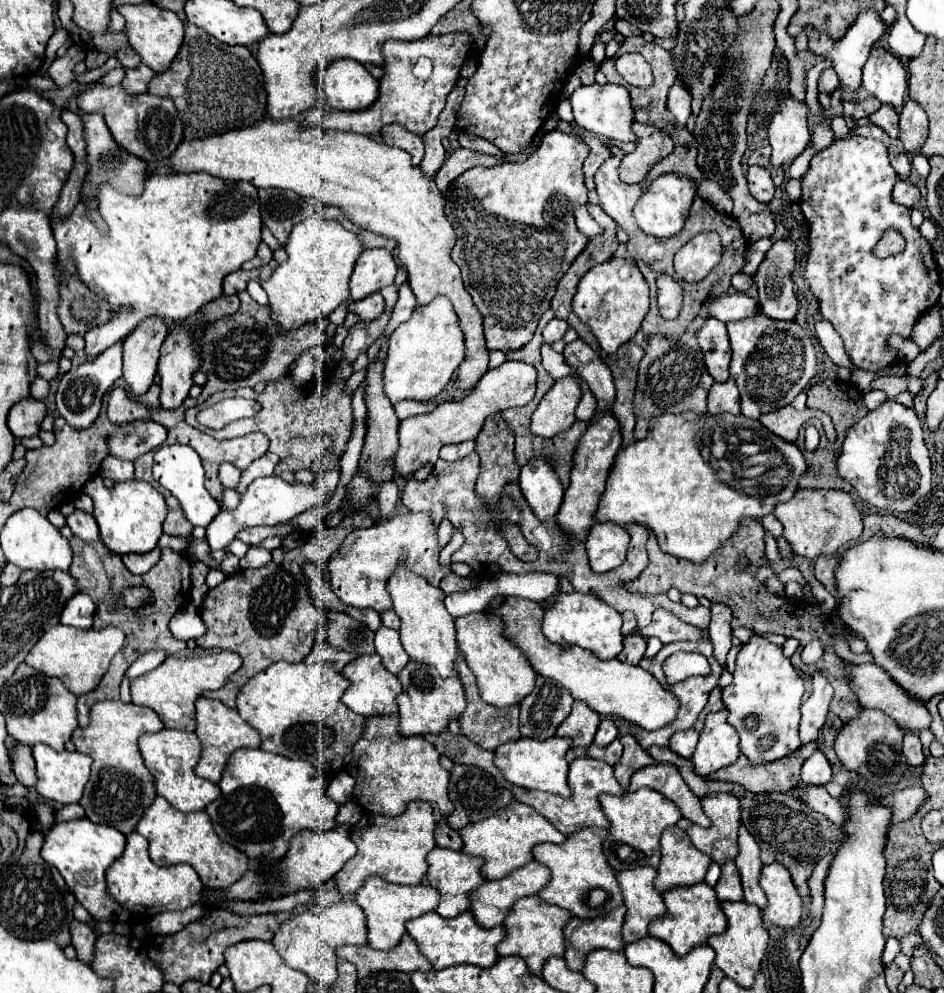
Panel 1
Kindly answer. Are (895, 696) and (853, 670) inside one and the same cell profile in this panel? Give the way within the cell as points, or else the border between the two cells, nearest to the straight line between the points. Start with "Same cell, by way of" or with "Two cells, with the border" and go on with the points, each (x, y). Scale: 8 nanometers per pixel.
Same cell, by way of (874, 688)

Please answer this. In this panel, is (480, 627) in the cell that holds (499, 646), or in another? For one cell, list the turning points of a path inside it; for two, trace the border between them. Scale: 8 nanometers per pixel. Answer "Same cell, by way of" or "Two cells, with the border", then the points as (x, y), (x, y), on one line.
Same cell, by way of (491, 635)

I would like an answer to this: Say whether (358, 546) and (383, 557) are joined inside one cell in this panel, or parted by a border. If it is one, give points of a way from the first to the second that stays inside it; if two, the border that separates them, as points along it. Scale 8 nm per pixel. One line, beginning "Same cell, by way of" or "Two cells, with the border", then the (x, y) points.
Same cell, by way of (368, 555)

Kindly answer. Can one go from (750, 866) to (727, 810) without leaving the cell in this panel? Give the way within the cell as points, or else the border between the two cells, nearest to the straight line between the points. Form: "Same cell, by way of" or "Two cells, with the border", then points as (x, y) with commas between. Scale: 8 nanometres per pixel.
Two cells, with the border (734, 860), (737, 856), (738, 851), (737, 837), (741, 823)

